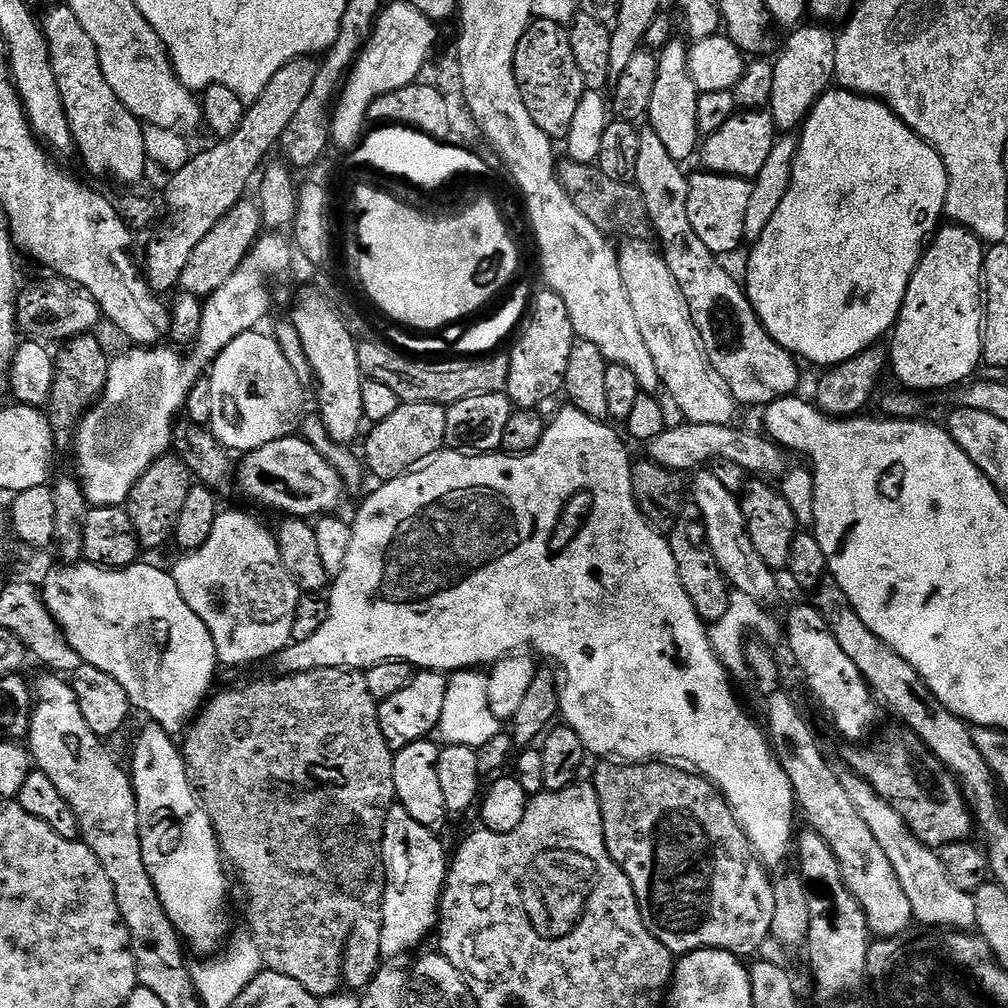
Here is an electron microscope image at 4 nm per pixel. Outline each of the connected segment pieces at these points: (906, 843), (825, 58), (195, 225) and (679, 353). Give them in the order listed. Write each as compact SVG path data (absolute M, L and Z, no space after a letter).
M851 770L841 771L840 781L846 789L846 795L854 801L858 814L862 814L866 826L870 826L878 846L882 846L886 858L890 858L890 866L894 866L894 874L898 874L898 881L912 906L913 919L917 923L922 922L921 925L926 928L953 931L973 929L977 920L973 895L960 890L950 880L946 866L940 860L939 851L923 844L908 828L902 814L898 814L898 810L894 810L892 804L882 799L859 774Z
M807 24L787 33L788 41L780 57L774 60L774 94L770 94L768 108L780 130L799 129L811 114L812 107L833 87L836 78L834 50L837 33L827 32L816 24Z
M300 56L297 60L286 62L286 66L270 78L266 90L258 94L253 104L247 105L247 112L234 134L217 139L213 148L197 156L196 153L189 155L186 166L167 177L164 200L172 213L168 216L168 225L149 242L144 260L142 256L142 272L153 292L165 294L177 291L182 270L186 270L186 262L190 262L190 254L194 254L194 246L198 246L198 242L202 242L202 238L206 238L206 234L222 222L224 215L236 203L245 199L248 183L251 180L253 183L262 165L271 157L268 155L277 151L286 126L290 126L294 113L310 94L318 67L317 61L314 61L312 56Z
M632 238L619 245L620 269L622 282L626 286L626 294L630 294L630 306L634 306L634 315L638 318L638 326L642 330L642 338L646 338L646 347L654 354L654 366L658 366L658 374L663 391L672 395L678 411L689 424L732 424L735 421L738 405L730 394L730 390L718 378L718 374L710 366L708 355L700 344L700 335L692 321L690 306L686 304L686 294L682 294L682 286L670 274L670 266L666 266L663 255L655 247L643 244L643 239Z

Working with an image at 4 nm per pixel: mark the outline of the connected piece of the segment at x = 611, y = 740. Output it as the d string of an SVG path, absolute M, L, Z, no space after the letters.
M564 406L545 427L542 442L538 442L536 449L524 456L469 454L444 450L406 475L383 481L379 485L380 489L370 493L368 501L357 510L356 520L351 521L350 551L346 553L346 567L336 575L327 593L326 623L318 629L318 634L305 640L297 640L283 648L274 657L274 664L280 667L277 669L281 673L287 674L315 668L367 670L378 662L405 660L416 670L451 674L483 669L504 656L519 653L521 650L531 650L537 657L549 656L553 665L560 664L559 671L562 673L559 715L562 720L564 716L563 723L574 729L578 738L582 738L585 749L591 755L593 752L594 755L600 756L596 758L688 756L689 762L696 764L694 768L697 773L712 772L711 779L718 782L721 795L734 807L740 829L748 836L756 855L760 857L765 868L775 870L787 858L788 852L790 856L794 848L796 816L798 820L794 786L786 776L786 770L780 765L780 759L776 756L776 749L769 740L767 731L761 725L759 728L755 718L740 705L740 700L732 689L733 677L729 676L728 669L712 649L709 625L705 624L698 610L694 610L694 602L690 602L690 594L686 594L682 578L678 578L678 562L674 562L674 550L670 550L668 536L657 532L640 512L632 493L633 461L628 460L628 452L624 449L619 434L611 426L613 427L611 423L604 420L595 420L582 414L582 410Z

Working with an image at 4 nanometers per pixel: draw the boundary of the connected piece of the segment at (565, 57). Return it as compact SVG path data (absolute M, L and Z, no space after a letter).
M533 19L526 34L522 34L522 42L518 42L514 74L522 102L526 102L526 110L530 110L530 118L534 118L538 130L545 132L553 142L564 142L570 134L578 102L582 101L586 91L567 27L549 20Z

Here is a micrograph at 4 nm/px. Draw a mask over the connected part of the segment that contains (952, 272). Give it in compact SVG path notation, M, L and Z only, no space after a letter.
M951 222L945 223L925 247L924 254L910 278L910 286L906 290L900 316L896 319L896 327L890 333L890 372L904 383L901 385L905 389L917 394L936 392L939 388L952 390L977 375L976 367L981 367L984 358L982 281L985 251L985 245L970 229Z

